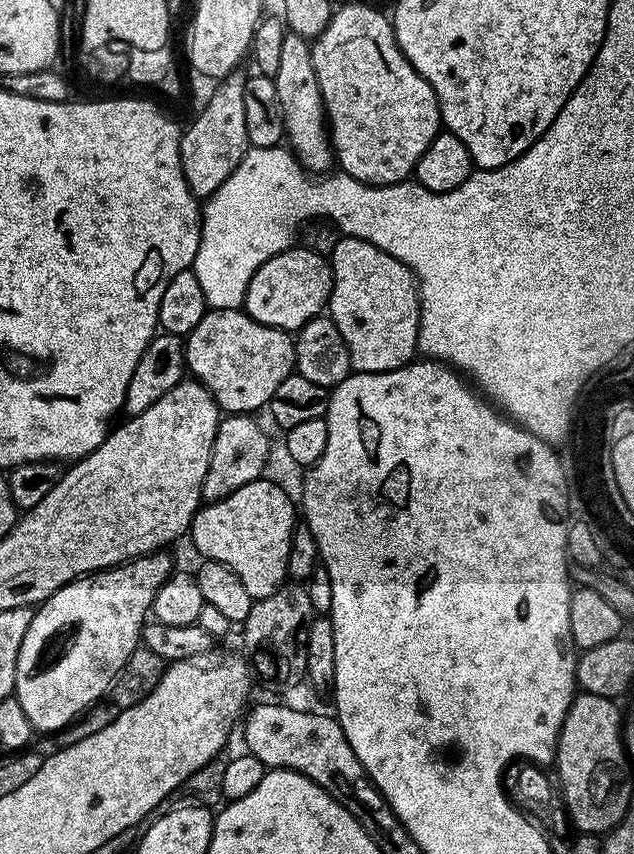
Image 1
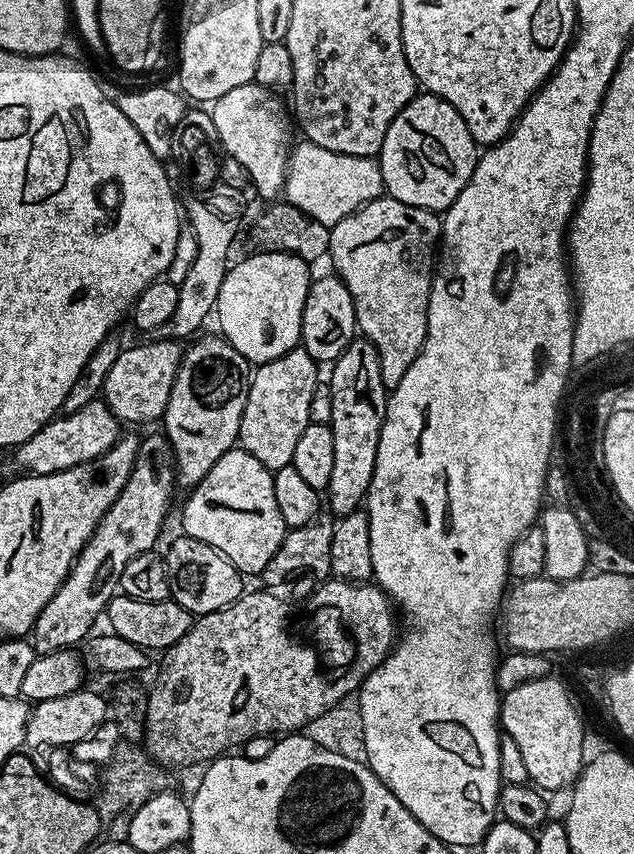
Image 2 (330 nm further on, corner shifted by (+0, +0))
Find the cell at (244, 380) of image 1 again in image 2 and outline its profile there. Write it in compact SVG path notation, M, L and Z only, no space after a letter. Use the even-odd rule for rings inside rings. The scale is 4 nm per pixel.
M159 338L120 351L118 362L114 362L110 374L106 374L102 393L102 399L113 415L125 425L152 424L155 420L157 423L166 410L166 402L170 402L170 390L178 374L181 355L181 341Z

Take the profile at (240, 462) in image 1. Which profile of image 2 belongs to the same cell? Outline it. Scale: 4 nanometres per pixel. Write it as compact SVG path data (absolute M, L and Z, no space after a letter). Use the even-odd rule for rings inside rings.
M297 346L253 371L238 444L254 454L262 466L275 470L292 463L294 446L298 446L298 438L302 438L302 430L310 422L310 398L314 398L318 383L316 368L318 361L310 358L304 347Z

